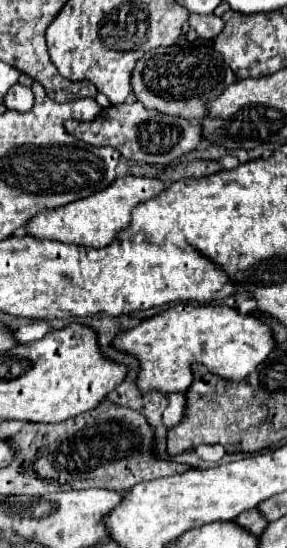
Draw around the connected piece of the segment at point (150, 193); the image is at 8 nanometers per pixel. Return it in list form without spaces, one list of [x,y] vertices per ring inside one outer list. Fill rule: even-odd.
[[[146,176],[116,178],[114,184],[110,184],[102,192],[96,192],[84,200],[76,200],[76,202],[68,204],[68,208],[40,212],[36,218],[30,220],[30,224],[26,226],[26,232],[36,238],[48,238],[48,240],[102,248],[102,246],[112,244],[118,238],[118,234],[128,228],[128,224],[132,220],[132,208],[136,208],[136,204],[156,198],[160,192],[164,192],[164,188],[166,188],[166,184],[156,178],[146,178]]]

